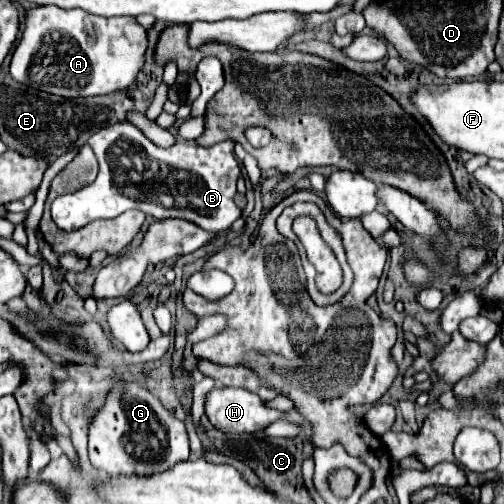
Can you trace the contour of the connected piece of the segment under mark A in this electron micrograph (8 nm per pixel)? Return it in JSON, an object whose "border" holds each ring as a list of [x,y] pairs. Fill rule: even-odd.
{"border":[[[42,5],[26,11],[26,29],[20,43],[14,49],[10,75],[14,81],[30,85],[38,91],[52,93],[66,99],[106,95],[126,89],[144,65],[144,51],[148,47],[146,29],[140,27],[132,17],[98,17],[82,9],[58,9],[52,5]]]}

